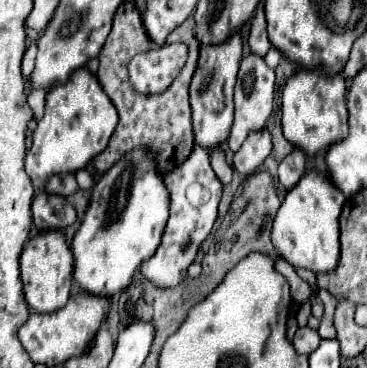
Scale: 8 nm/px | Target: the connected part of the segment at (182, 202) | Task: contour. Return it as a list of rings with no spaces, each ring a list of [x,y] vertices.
[[[194,145],[190,157],[180,163],[174,171],[164,175],[166,189],[170,191],[170,219],[164,227],[162,243],[156,253],[146,259],[140,267],[140,273],[156,287],[176,287],[188,277],[188,267],[194,261],[202,241],[212,231],[212,225],[218,215],[218,203],[222,195],[222,183],[210,167],[210,153],[200,145]]]

